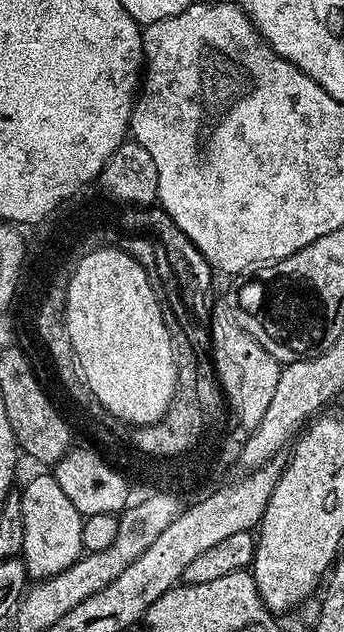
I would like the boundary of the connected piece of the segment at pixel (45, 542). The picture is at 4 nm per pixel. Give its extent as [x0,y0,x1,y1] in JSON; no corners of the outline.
[19,475,85,578]

